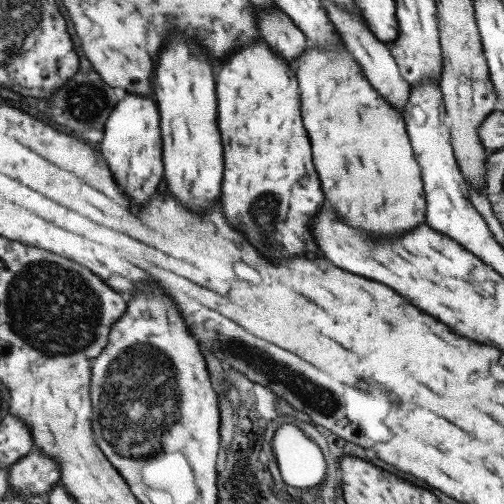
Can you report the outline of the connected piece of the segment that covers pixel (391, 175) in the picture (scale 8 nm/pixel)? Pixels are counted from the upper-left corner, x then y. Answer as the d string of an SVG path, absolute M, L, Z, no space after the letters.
M341 42L321 49L307 44L294 65L299 81L300 117L311 142L313 166L319 174L325 201L333 200L337 212L341 212L349 224L383 236L393 236L425 222L420 168L409 144L402 114L369 85L345 45Z

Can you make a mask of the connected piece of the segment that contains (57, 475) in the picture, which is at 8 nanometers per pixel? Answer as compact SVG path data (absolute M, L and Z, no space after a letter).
M32 451L18 460L9 472L10 492L17 495L49 493L61 480L61 465L45 452Z

